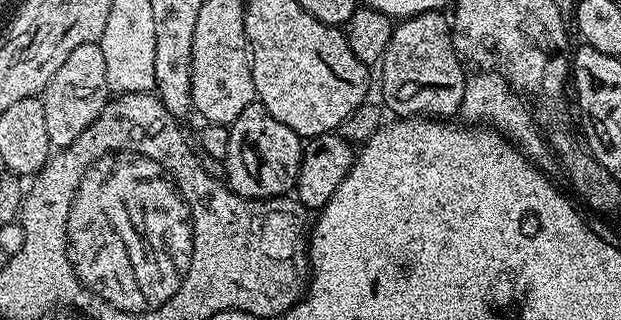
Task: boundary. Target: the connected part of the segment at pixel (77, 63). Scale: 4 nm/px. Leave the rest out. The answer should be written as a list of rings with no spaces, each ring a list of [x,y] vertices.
[[[99,44],[74,47],[66,63],[62,63],[54,79],[50,79],[50,83],[44,88],[42,100],[46,107],[46,131],[50,135],[50,143],[57,150],[63,151],[78,139],[78,135],[82,135],[82,131],[86,131],[94,123],[94,119],[98,119],[98,115],[102,115],[102,111],[109,103],[110,90],[106,79],[106,59],[102,59]]]

